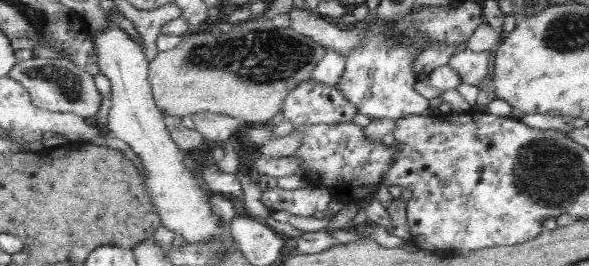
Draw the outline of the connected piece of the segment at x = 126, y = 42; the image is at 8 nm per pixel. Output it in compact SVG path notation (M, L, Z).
M110 25L94 40L100 73L110 80L112 101L108 112L110 132L127 143L140 157L145 176L145 186L154 200L162 226L181 234L186 242L204 242L212 235L220 234L220 226L212 217L209 194L201 188L197 178L184 164L184 154L171 139L166 129L164 113L158 109L150 78L149 61L145 59L142 46L117 25Z

